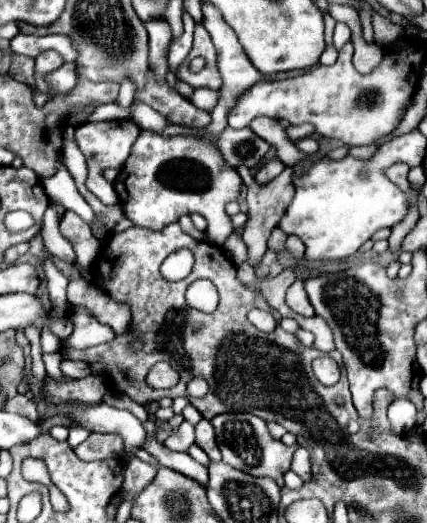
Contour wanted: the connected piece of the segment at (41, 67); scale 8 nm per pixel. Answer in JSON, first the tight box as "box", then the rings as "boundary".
{"box":[34,51,64,93],"boundary":[[[46,51],[44,55],[38,55],[38,57],[36,57],[36,73],[34,73],[34,79],[36,79],[36,89],[38,89],[38,91],[42,91],[42,93],[48,91],[44,77],[46,77],[48,73],[52,73],[54,69],[58,69],[62,63],[64,63],[64,61],[62,61],[60,55],[56,55],[54,51]]]}

